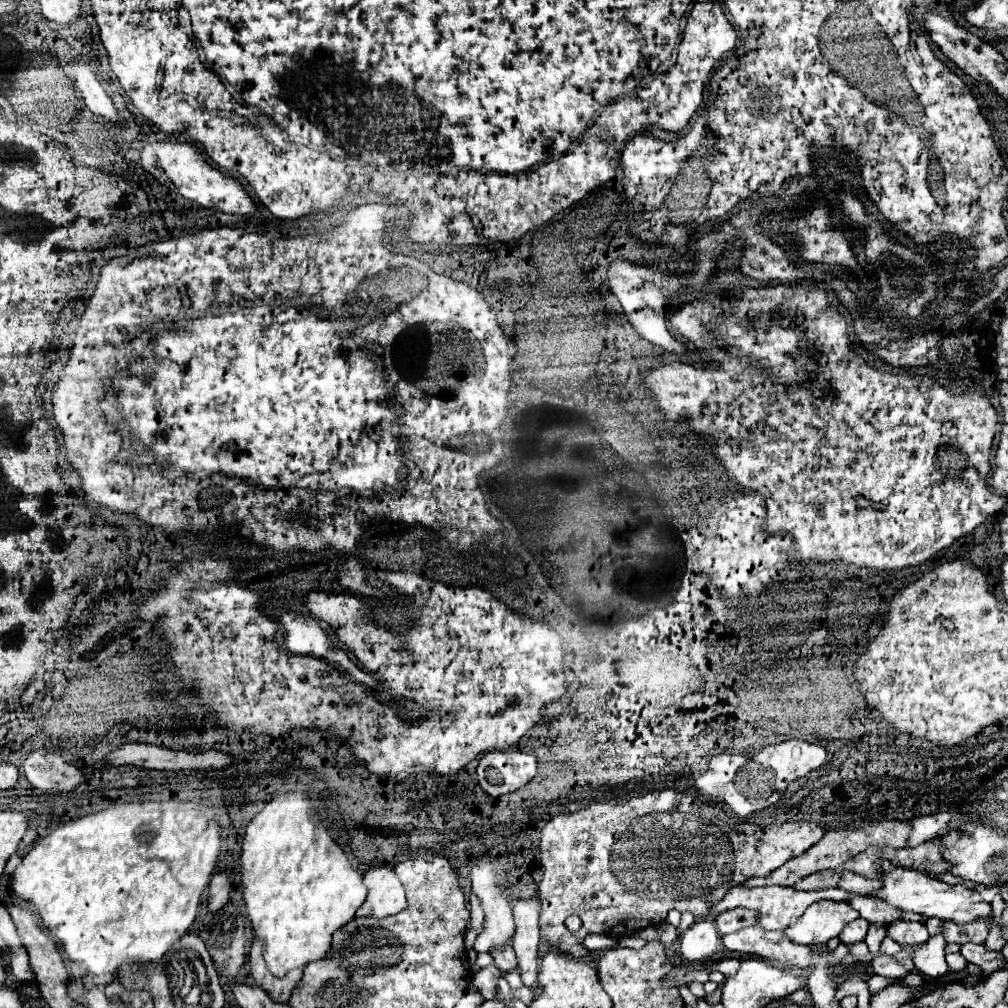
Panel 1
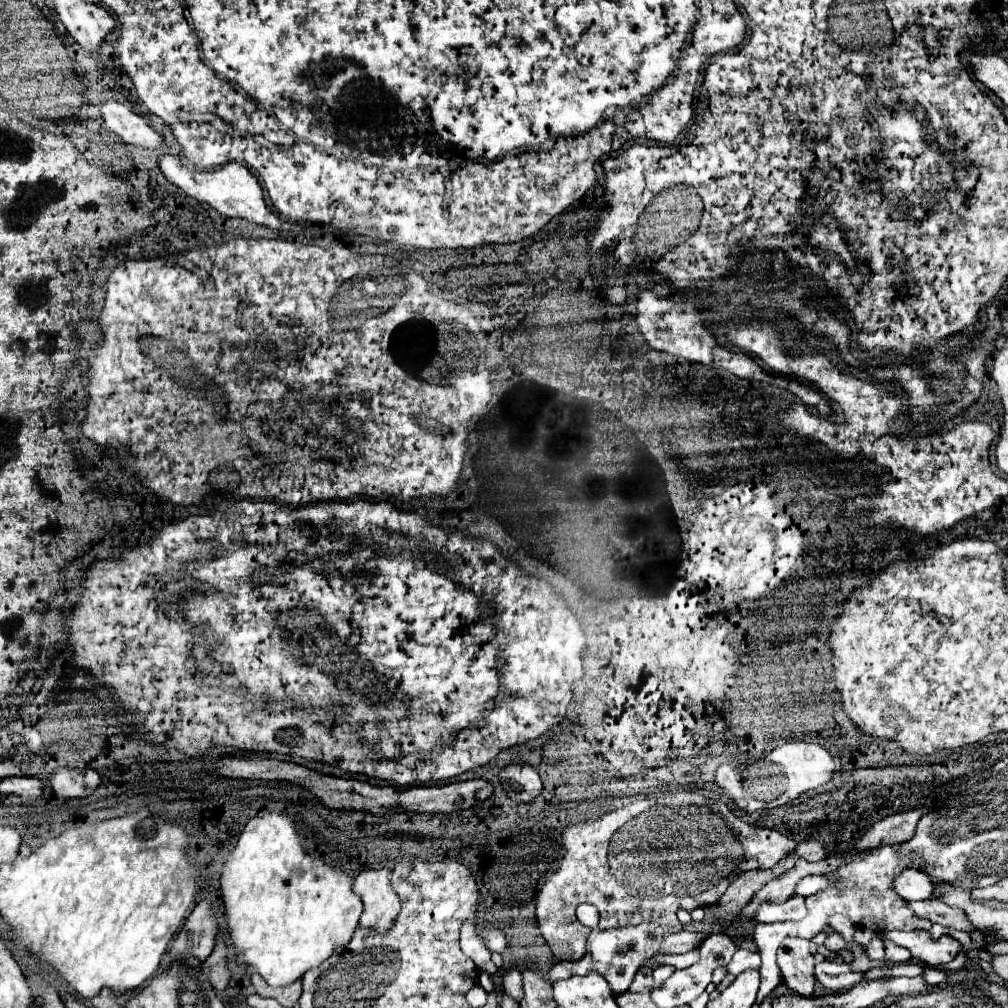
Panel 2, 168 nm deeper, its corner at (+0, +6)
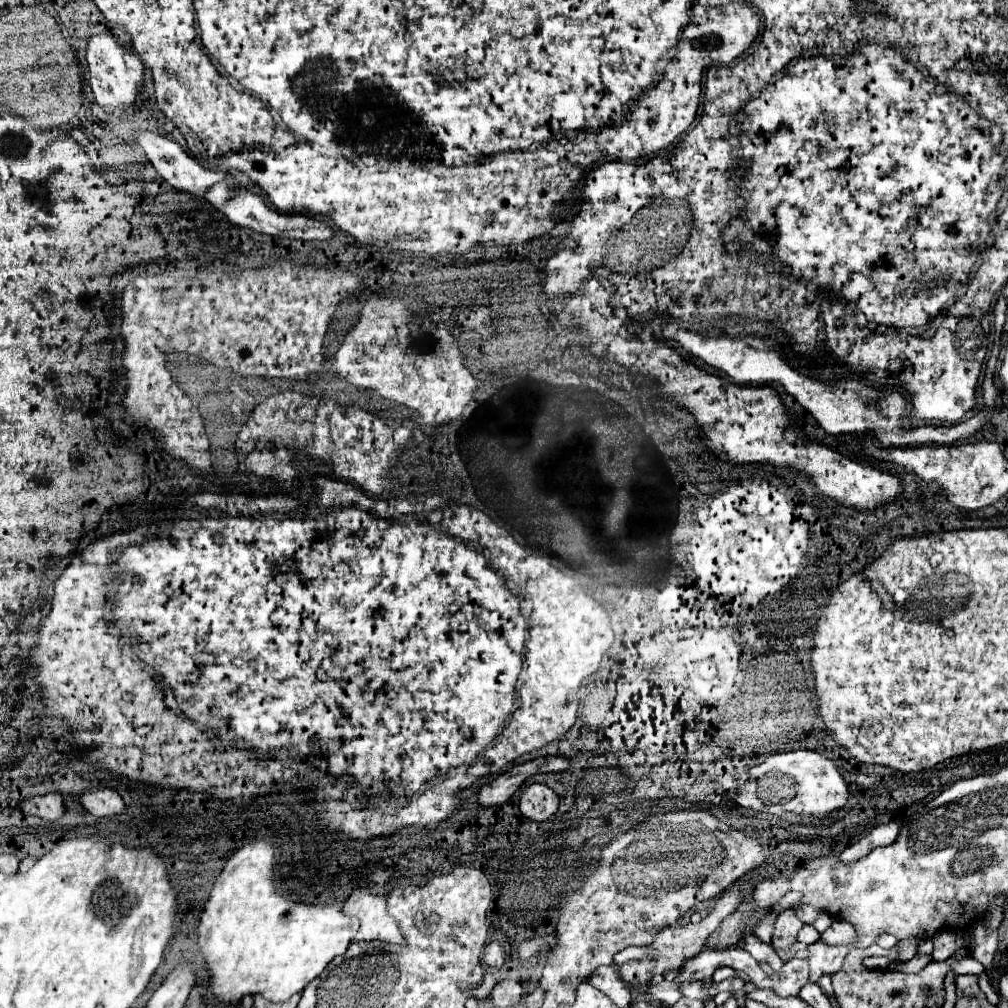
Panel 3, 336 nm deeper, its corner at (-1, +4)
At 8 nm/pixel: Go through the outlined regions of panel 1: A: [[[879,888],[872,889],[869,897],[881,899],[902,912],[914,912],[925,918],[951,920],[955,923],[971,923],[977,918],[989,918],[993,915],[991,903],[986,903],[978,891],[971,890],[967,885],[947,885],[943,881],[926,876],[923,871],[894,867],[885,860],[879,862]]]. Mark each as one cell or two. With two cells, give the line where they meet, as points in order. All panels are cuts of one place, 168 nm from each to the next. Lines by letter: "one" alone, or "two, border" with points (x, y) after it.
A: one

